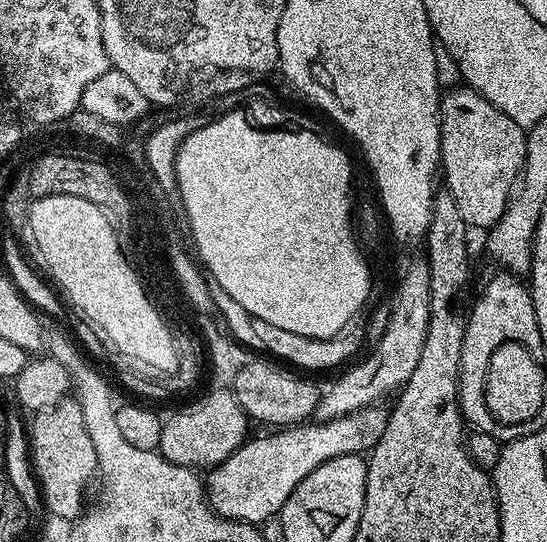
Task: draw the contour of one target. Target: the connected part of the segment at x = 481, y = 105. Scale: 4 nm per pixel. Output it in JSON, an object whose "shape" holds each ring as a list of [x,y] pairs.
{"shape":[[[453,88],[441,95],[441,165],[444,185],[455,196],[459,216],[474,231],[488,231],[503,216],[525,169],[526,127],[515,124],[486,98],[468,88]]]}

